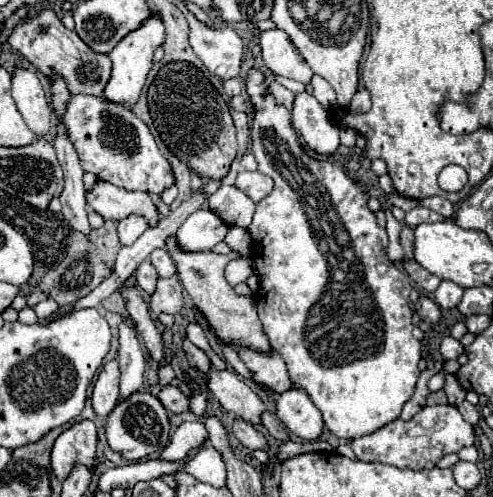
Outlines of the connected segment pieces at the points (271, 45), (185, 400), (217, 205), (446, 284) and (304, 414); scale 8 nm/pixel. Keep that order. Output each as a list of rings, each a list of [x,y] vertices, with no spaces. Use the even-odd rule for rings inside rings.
[[[271,29],[259,35],[259,45],[265,65],[281,77],[289,77],[301,83],[309,83],[313,71],[301,57],[299,49],[291,43],[289,35],[281,29]]]
[[[167,385],[161,389],[161,393],[157,397],[163,403],[163,407],[171,413],[183,413],[189,409],[189,395],[185,395],[179,387]]]
[[[229,185],[219,191],[219,195],[209,197],[209,209],[215,211],[227,225],[249,227],[255,213],[255,203],[235,185]]]
[[[443,281],[437,291],[433,293],[435,297],[435,303],[441,307],[441,309],[455,309],[459,303],[461,303],[461,297],[463,297],[463,289],[459,285],[455,285],[453,281]]]
[[[289,389],[279,395],[275,413],[293,435],[305,441],[317,441],[323,433],[323,415],[301,389]]]

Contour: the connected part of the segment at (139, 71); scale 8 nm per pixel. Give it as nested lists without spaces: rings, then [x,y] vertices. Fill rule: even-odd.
[[[157,11],[151,13],[151,17],[147,17],[139,29],[127,33],[115,47],[113,51],[109,53],[111,61],[113,61],[113,73],[111,73],[111,79],[105,87],[105,99],[109,101],[117,101],[117,103],[135,103],[139,99],[139,93],[145,85],[145,79],[147,79],[147,73],[153,65],[153,53],[155,49],[165,41],[165,25],[163,25],[163,19]]]

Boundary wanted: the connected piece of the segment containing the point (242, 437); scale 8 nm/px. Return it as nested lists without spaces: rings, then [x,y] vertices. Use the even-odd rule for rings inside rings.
[[[237,419],[233,423],[233,435],[251,451],[257,451],[257,449],[263,449],[263,451],[269,451],[269,441],[267,437],[255,429],[251,423],[243,421],[243,419]]]

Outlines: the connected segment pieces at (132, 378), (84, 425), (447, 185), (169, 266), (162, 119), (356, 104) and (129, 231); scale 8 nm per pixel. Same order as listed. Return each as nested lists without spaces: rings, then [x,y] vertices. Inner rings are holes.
[[[123,321],[119,325],[119,365],[121,365],[121,399],[129,397],[143,387],[143,371],[145,371],[145,355],[137,333],[131,323]]]
[[[81,421],[63,431],[51,453],[51,465],[59,481],[65,481],[75,465],[97,467],[97,429],[93,421]]]
[[[447,165],[441,173],[439,173],[439,187],[443,191],[451,191],[457,193],[465,187],[467,183],[467,171],[459,165]]]
[[[155,249],[155,251],[149,255],[149,259],[151,259],[151,263],[155,265],[159,277],[171,277],[171,275],[177,273],[175,263],[173,263],[173,259],[169,257],[169,253],[167,253],[165,249]]]
[[[173,61],[159,69],[147,91],[147,105],[155,129],[167,147],[197,175],[223,179],[237,155],[237,139],[229,107],[201,69],[185,61]]]
[[[359,89],[359,91],[353,95],[353,101],[351,101],[349,109],[355,111],[355,113],[365,113],[365,111],[369,111],[369,109],[371,109],[371,95],[369,95],[369,91],[367,91],[367,89]]]
[[[137,215],[119,221],[117,233],[119,233],[121,245],[133,245],[143,235],[145,229],[147,229],[147,221],[143,217],[137,217]]]

